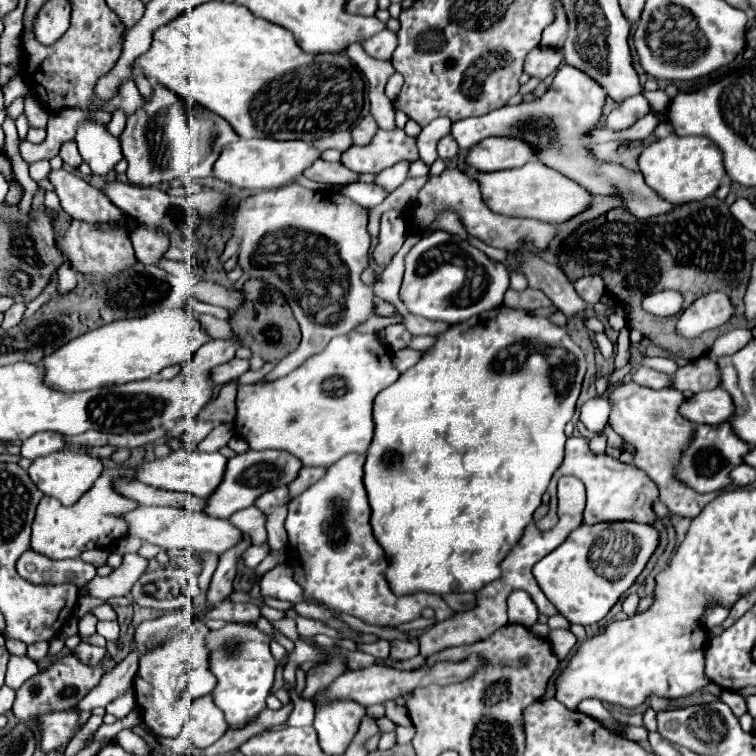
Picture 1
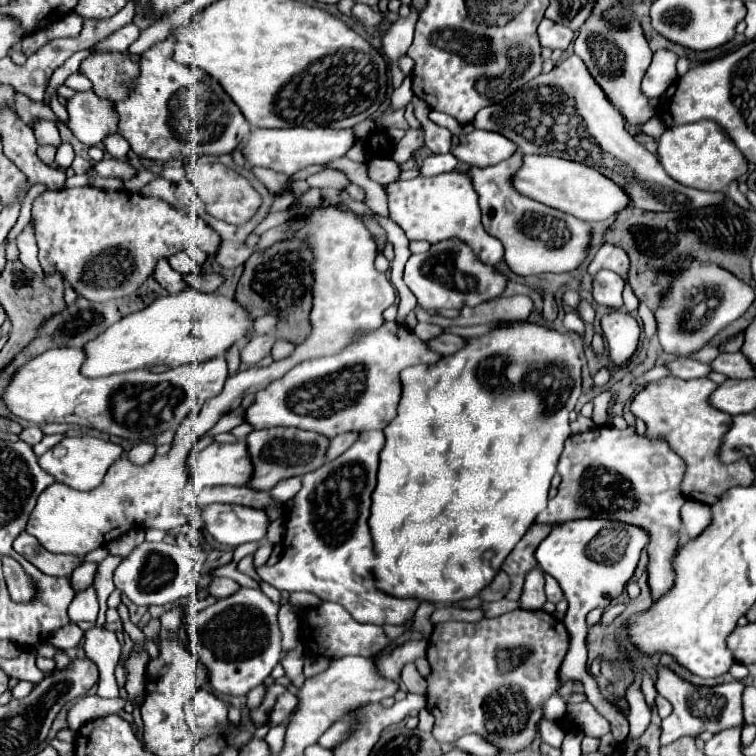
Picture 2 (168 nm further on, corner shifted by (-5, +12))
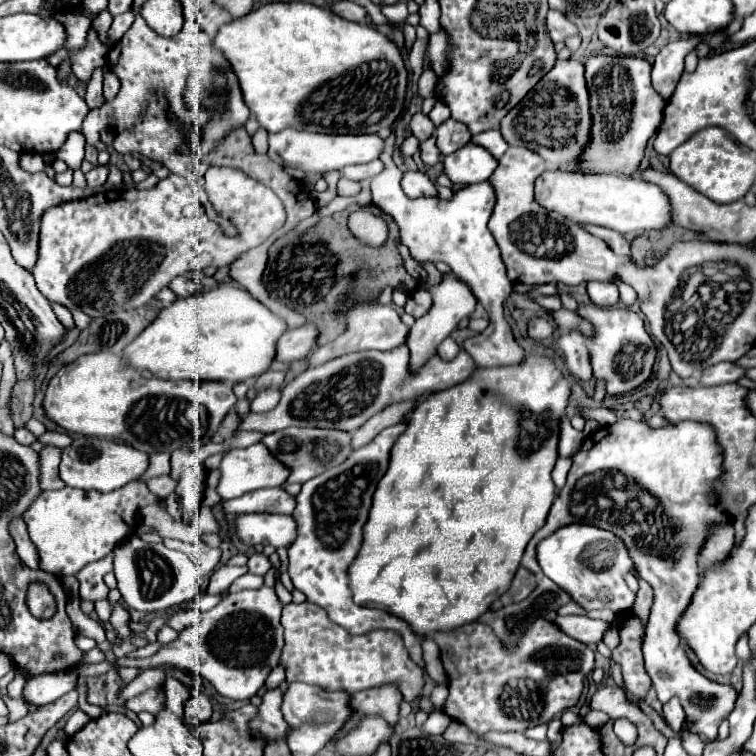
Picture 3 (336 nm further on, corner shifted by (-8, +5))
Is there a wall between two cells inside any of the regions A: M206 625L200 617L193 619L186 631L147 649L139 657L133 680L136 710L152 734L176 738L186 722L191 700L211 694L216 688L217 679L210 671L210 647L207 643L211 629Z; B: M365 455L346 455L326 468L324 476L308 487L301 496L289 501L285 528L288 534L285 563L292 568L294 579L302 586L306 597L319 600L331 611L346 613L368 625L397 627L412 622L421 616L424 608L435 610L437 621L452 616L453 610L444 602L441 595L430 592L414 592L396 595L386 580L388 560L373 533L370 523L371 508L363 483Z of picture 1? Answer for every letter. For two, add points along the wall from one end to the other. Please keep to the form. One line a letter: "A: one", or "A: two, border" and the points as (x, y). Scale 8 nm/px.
A: one
B: one

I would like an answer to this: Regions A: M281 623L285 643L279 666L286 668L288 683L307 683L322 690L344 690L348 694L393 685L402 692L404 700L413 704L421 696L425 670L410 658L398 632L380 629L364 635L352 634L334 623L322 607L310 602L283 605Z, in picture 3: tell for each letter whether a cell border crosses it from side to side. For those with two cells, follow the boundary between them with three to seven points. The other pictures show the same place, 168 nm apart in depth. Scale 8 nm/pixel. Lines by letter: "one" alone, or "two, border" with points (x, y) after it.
A: one

